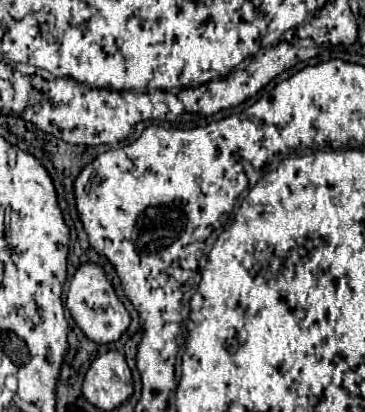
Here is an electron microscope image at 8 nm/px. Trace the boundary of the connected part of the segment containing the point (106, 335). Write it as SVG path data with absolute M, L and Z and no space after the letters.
M83 263L73 281L71 281L71 291L73 291L73 307L71 307L71 315L75 319L75 323L79 325L79 329L95 343L109 344L117 341L129 327L131 323L131 315L125 309L125 305L121 303L121 299L117 297L111 281L107 279L105 271L101 265L97 263Z

